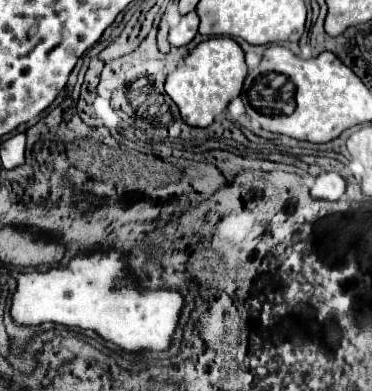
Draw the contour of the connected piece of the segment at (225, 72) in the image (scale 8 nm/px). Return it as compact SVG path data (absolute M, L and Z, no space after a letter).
M212 37L196 45L184 63L166 77L166 93L178 105L182 119L192 127L208 127L228 103L240 95L248 67L244 51L230 37Z

